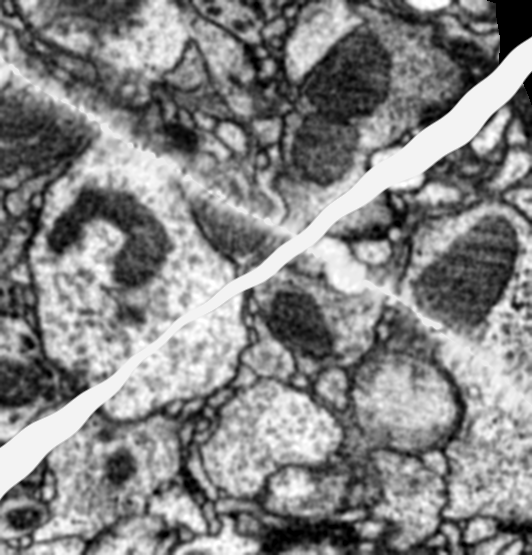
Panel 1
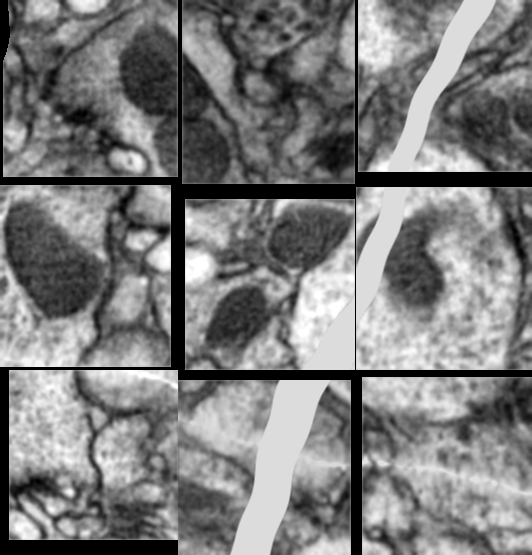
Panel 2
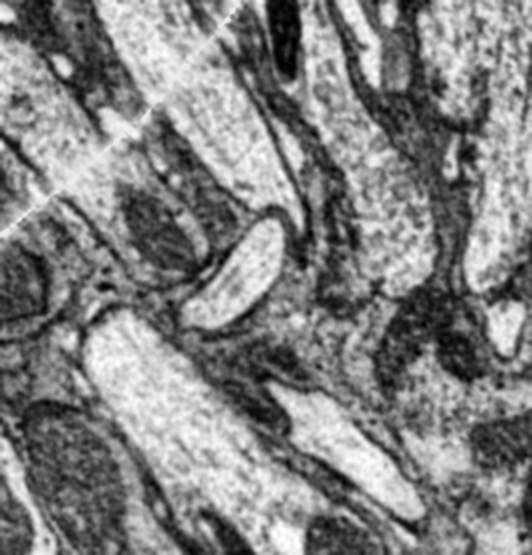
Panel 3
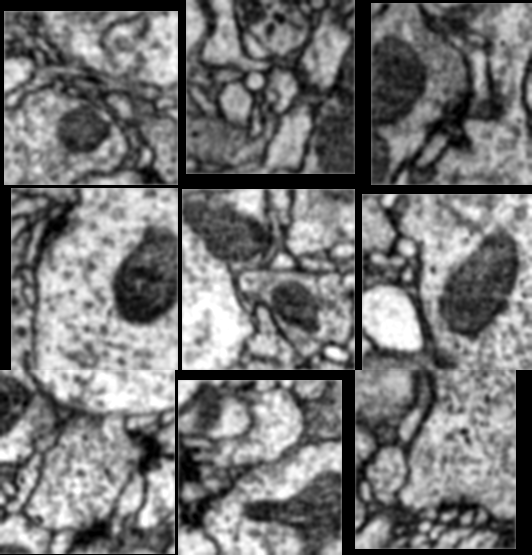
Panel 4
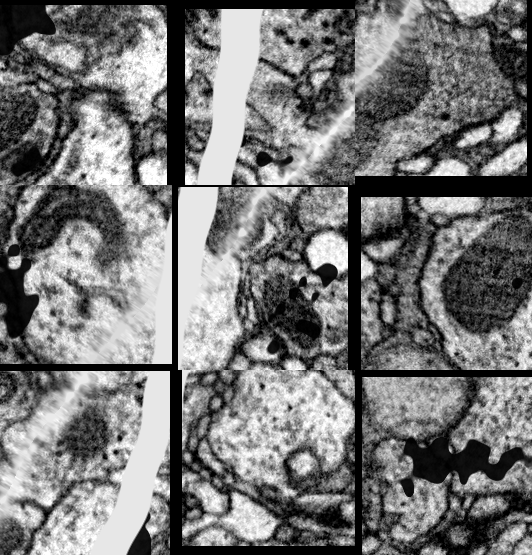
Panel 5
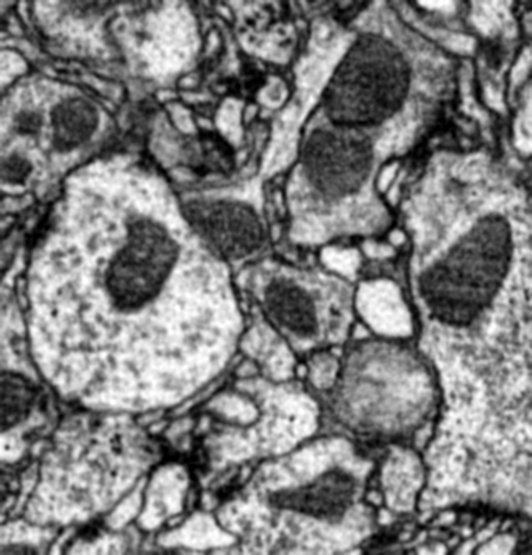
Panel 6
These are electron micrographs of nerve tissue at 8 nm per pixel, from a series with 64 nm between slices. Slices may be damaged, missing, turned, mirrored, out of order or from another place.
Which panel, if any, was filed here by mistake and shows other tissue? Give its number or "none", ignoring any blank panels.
3

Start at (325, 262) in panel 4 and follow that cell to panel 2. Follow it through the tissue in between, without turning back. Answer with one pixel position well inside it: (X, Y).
(228, 268)

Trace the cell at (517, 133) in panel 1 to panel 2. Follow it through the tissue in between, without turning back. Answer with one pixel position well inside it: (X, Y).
(16, 96)

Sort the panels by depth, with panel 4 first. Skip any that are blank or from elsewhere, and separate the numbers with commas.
4, 6, 2, 1, 5

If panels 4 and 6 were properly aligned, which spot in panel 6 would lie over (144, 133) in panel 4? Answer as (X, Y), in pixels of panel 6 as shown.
(140, 123)

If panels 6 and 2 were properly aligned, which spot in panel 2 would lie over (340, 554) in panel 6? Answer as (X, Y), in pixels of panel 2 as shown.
(176, 531)

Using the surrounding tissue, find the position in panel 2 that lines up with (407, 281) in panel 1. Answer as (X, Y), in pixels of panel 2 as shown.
(109, 264)

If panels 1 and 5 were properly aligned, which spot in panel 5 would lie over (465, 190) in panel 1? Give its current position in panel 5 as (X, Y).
(478, 169)

